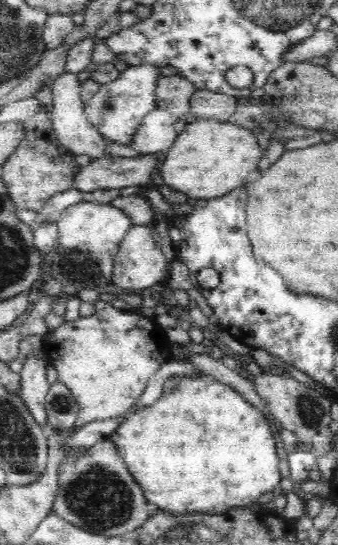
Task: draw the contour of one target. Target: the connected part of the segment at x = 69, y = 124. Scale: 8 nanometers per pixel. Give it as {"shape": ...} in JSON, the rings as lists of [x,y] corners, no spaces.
{"shape":[[[65,72],[61,74],[52,84],[51,96],[53,96],[52,128],[58,142],[65,146],[70,152],[78,155],[88,155],[92,160],[109,156],[106,141],[95,126],[87,120],[83,99],[80,97],[82,89],[76,73]]]}

